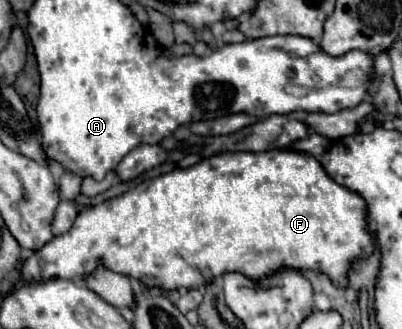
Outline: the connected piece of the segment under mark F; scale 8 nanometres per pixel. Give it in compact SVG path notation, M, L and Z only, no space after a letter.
M267 150L259 154L231 152L203 160L191 168L171 170L141 182L121 196L85 208L67 234L53 238L25 260L17 286L49 278L81 280L83 274L91 274L99 262L119 274L137 278L143 284L157 284L165 290L181 286L197 288L225 272L241 272L257 280L281 266L299 270L317 268L325 272L333 284L345 286L351 262L371 252L373 234L367 230L363 198L333 182L315 156L293 150Z

